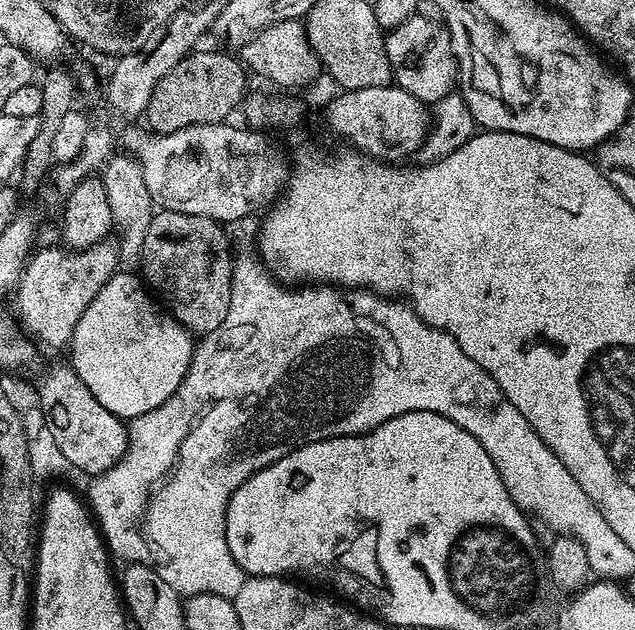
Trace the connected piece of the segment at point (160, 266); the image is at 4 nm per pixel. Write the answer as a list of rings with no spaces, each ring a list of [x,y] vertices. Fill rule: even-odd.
[[[159,209],[152,214],[149,233],[145,233],[142,278],[173,318],[195,337],[213,333],[229,313],[233,254],[223,231],[224,224],[209,217]]]

